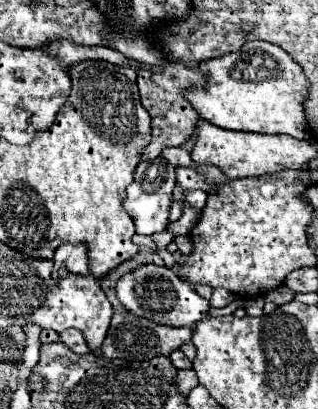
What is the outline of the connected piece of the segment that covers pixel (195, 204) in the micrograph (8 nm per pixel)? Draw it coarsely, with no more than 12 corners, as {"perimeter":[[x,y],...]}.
{"perimeter":[[187,191],[187,203],[199,213],[207,201],[205,191]]}

